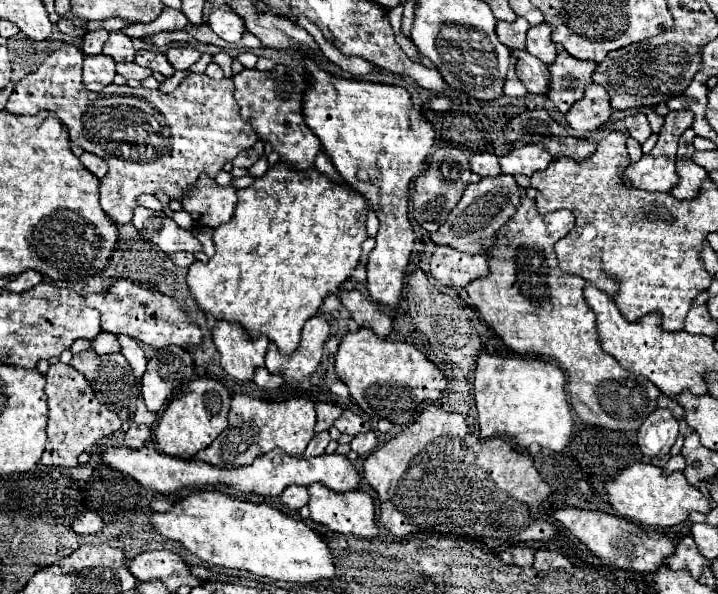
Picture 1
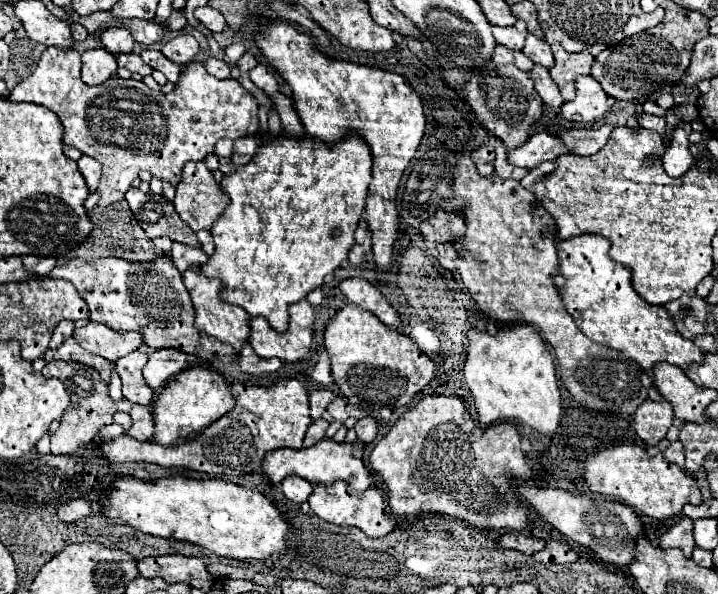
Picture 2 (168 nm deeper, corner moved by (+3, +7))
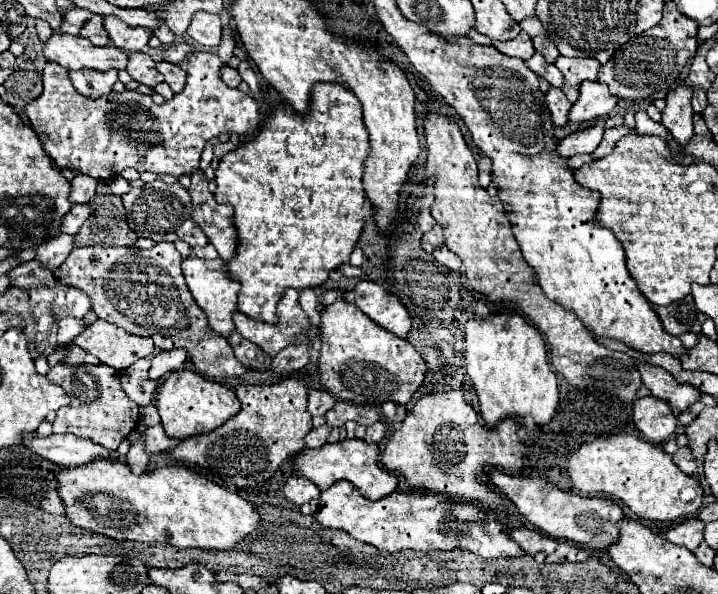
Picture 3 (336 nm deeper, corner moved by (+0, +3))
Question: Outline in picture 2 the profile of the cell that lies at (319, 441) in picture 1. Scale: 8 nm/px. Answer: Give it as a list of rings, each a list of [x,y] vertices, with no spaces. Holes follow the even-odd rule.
[[[316,419],[310,427],[308,427],[308,431],[306,431],[306,437],[304,437],[304,447],[312,447],[314,443],[318,443],[318,441],[322,441],[324,439],[324,435],[326,435],[326,429],[328,429],[328,421],[324,421],[324,419]]]

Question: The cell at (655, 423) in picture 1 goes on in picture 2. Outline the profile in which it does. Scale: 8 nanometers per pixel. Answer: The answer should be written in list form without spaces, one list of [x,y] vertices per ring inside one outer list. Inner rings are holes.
[[[646,399],[634,413],[634,429],[646,445],[658,445],[672,425],[672,407],[668,401]]]

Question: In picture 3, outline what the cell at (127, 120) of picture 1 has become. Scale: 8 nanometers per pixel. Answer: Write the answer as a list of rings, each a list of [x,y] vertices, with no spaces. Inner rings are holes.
[[[209,51],[191,53],[185,89],[173,95],[171,101],[165,101],[163,105],[155,105],[151,95],[143,95],[139,91],[129,91],[129,89],[121,93],[111,91],[97,99],[83,97],[73,87],[67,69],[55,63],[47,63],[43,69],[43,93],[31,103],[27,103],[25,113],[31,125],[35,127],[35,131],[41,135],[47,155],[59,167],[71,167],[79,173],[87,173],[95,177],[97,181],[107,181],[111,177],[117,177],[127,167],[133,167],[137,171],[153,171],[157,175],[173,175],[173,177],[191,175],[199,167],[199,157],[207,141],[223,133],[249,135],[255,133],[261,125],[261,113],[257,101],[241,93],[239,89],[227,87],[219,77],[219,67],[223,67],[223,63],[215,53]]]

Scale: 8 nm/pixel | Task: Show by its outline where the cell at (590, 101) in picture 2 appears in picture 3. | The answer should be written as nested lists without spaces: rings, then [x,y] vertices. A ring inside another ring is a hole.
[[[599,81],[583,83],[579,89],[579,99],[569,111],[569,121],[583,123],[583,121],[605,119],[615,105],[617,105],[617,97],[609,93],[607,85]]]

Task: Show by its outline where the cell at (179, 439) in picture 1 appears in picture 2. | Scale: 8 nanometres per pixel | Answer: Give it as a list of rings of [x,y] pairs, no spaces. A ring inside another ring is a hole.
[[[190,367],[186,371],[180,371],[178,375],[170,377],[156,395],[152,407],[156,421],[154,441],[160,445],[176,445],[182,439],[196,437],[204,427],[214,423],[232,407],[234,407],[234,399],[230,395],[230,387],[220,373],[204,367]]]

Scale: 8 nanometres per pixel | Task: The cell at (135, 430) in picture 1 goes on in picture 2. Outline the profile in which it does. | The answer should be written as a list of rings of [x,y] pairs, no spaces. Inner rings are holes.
[[[134,405],[130,415],[132,415],[132,427],[128,435],[138,441],[150,441],[154,435],[154,419],[152,419],[150,409],[142,405]]]

